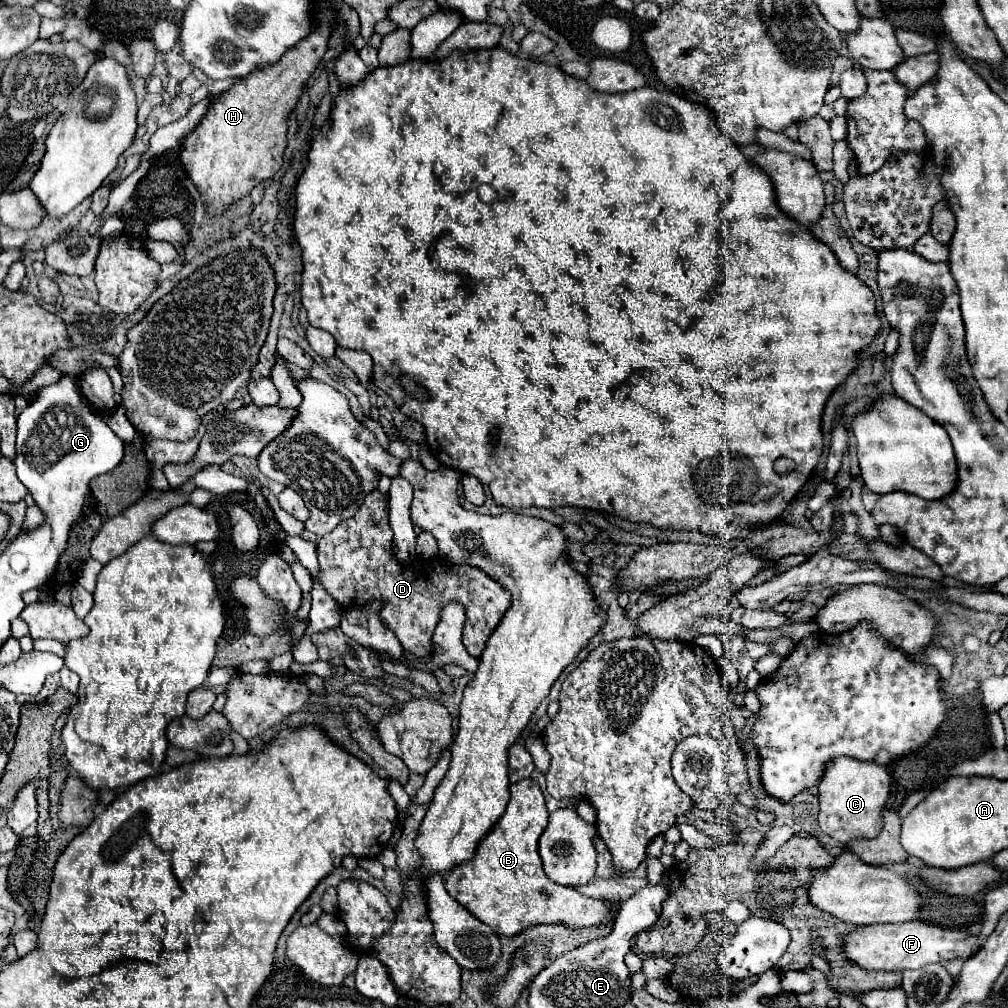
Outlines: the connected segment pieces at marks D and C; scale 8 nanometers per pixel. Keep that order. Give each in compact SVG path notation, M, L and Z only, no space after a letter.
M373 491L365 497L363 505L359 507L359 511L351 517L341 521L329 535L317 539L317 535L305 531L301 537L307 541L315 541L317 543L317 557L319 557L319 583L325 587L325 591L345 609L357 607L357 605L365 605L367 601L381 599L385 603L383 611L381 611L381 619L383 623L397 635L399 643L403 645L403 649L407 653L413 653L415 657L427 657L431 655L431 635L433 629L439 621L439 611L445 603L449 601L461 601L467 609L467 623L463 629L463 645L469 651L469 655L473 657L481 657L487 639L491 637L493 629L497 627L497 623L501 621L501 617L505 615L505 611L511 605L511 593L499 585L497 581L493 581L485 571L479 571L477 567L469 567L469 565L451 565L447 561L443 561L441 557L435 559L415 559L409 565L397 563L395 555L391 553L391 527L389 527L389 511L387 511L387 503L385 497L379 491Z
M841 757L829 763L825 775L819 783L819 827L825 835L843 843L849 849L849 843L855 839L873 839L883 829L883 811L889 799L891 775L885 767L873 763L861 763L857 759Z

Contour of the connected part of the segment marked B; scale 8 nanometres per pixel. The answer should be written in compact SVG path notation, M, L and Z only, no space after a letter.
M523 779L511 785L511 801L503 819L479 843L473 861L451 869L445 875L445 889L469 913L489 925L497 935L513 937L533 925L563 923L569 929L583 929L597 925L615 911L607 903L581 895L577 889L553 883L541 865L537 841L547 827L547 807L539 785Z

